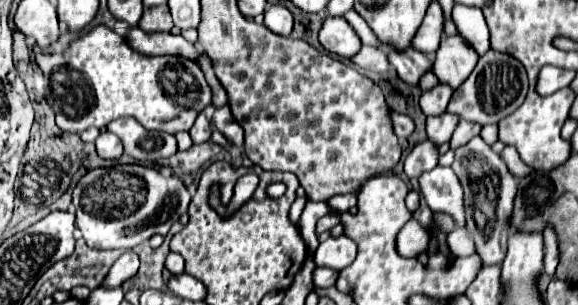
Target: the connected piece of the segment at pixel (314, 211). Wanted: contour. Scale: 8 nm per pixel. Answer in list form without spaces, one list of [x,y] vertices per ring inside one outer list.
[[[312,200],[306,202],[306,208],[300,216],[297,227],[306,244],[307,252],[311,256],[314,255],[320,244],[316,234],[316,224],[324,214],[330,214],[330,212],[332,210],[328,208],[326,202],[312,202]]]

